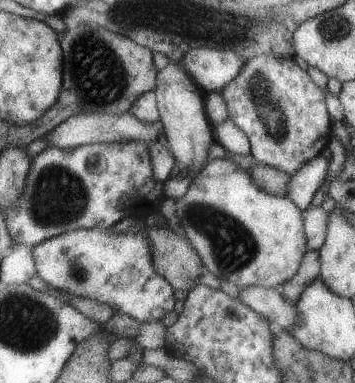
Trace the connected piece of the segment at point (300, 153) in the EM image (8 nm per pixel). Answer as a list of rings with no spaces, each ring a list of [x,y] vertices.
[[[259,55],[246,60],[237,76],[220,93],[227,103],[230,119],[248,136],[250,152],[258,162],[294,175],[305,163],[315,159],[333,136],[332,117],[325,106],[326,91],[311,80],[309,73],[301,69],[294,58]]]

